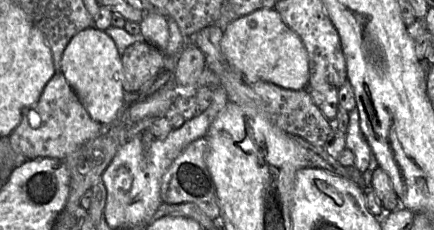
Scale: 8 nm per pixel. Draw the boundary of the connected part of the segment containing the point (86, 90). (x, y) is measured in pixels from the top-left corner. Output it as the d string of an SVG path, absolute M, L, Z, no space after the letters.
M90 27L76 34L63 53L60 72L93 120L110 126L119 119L124 107L124 69L122 56L106 31Z

